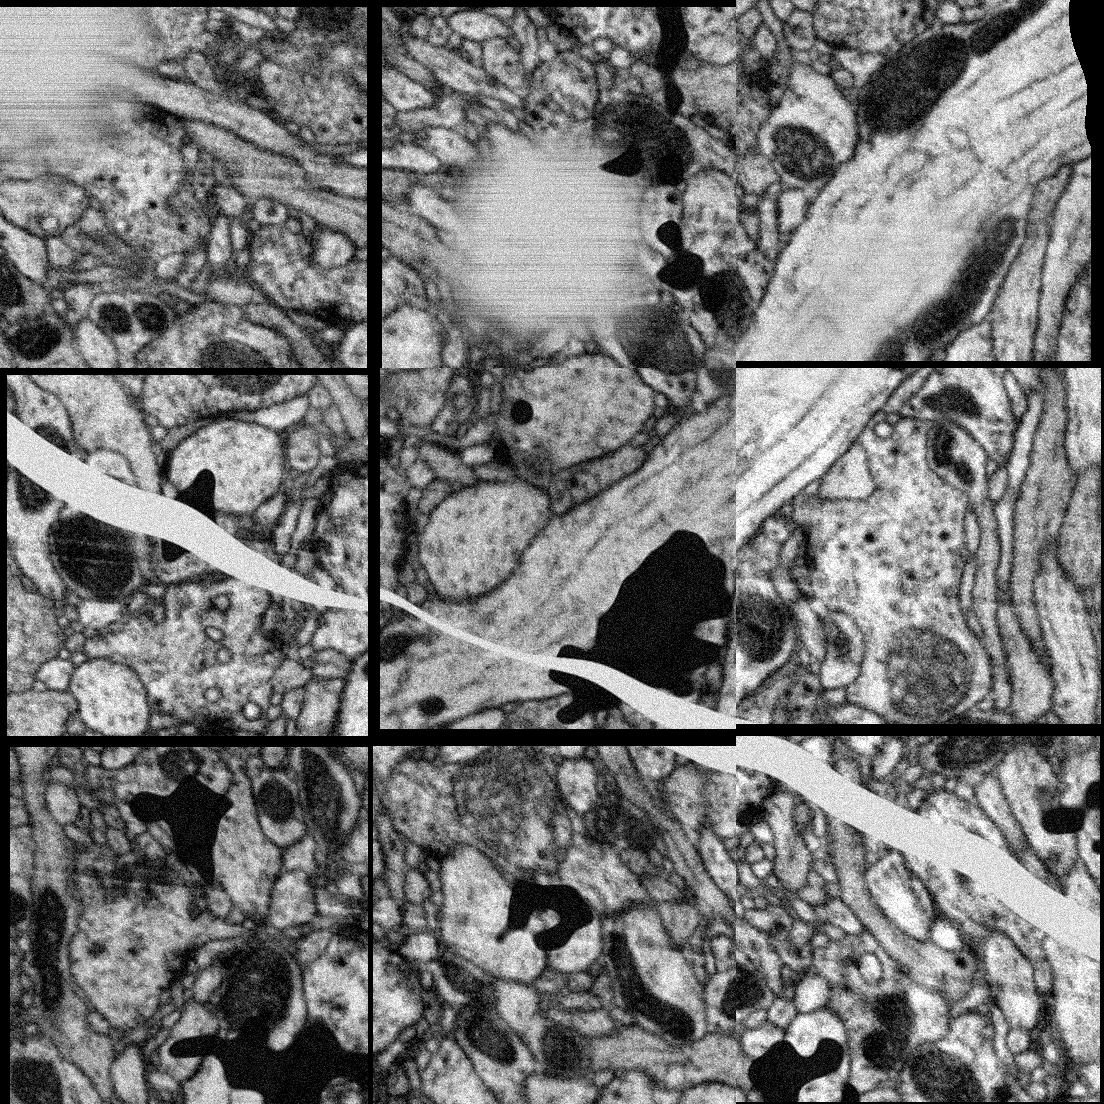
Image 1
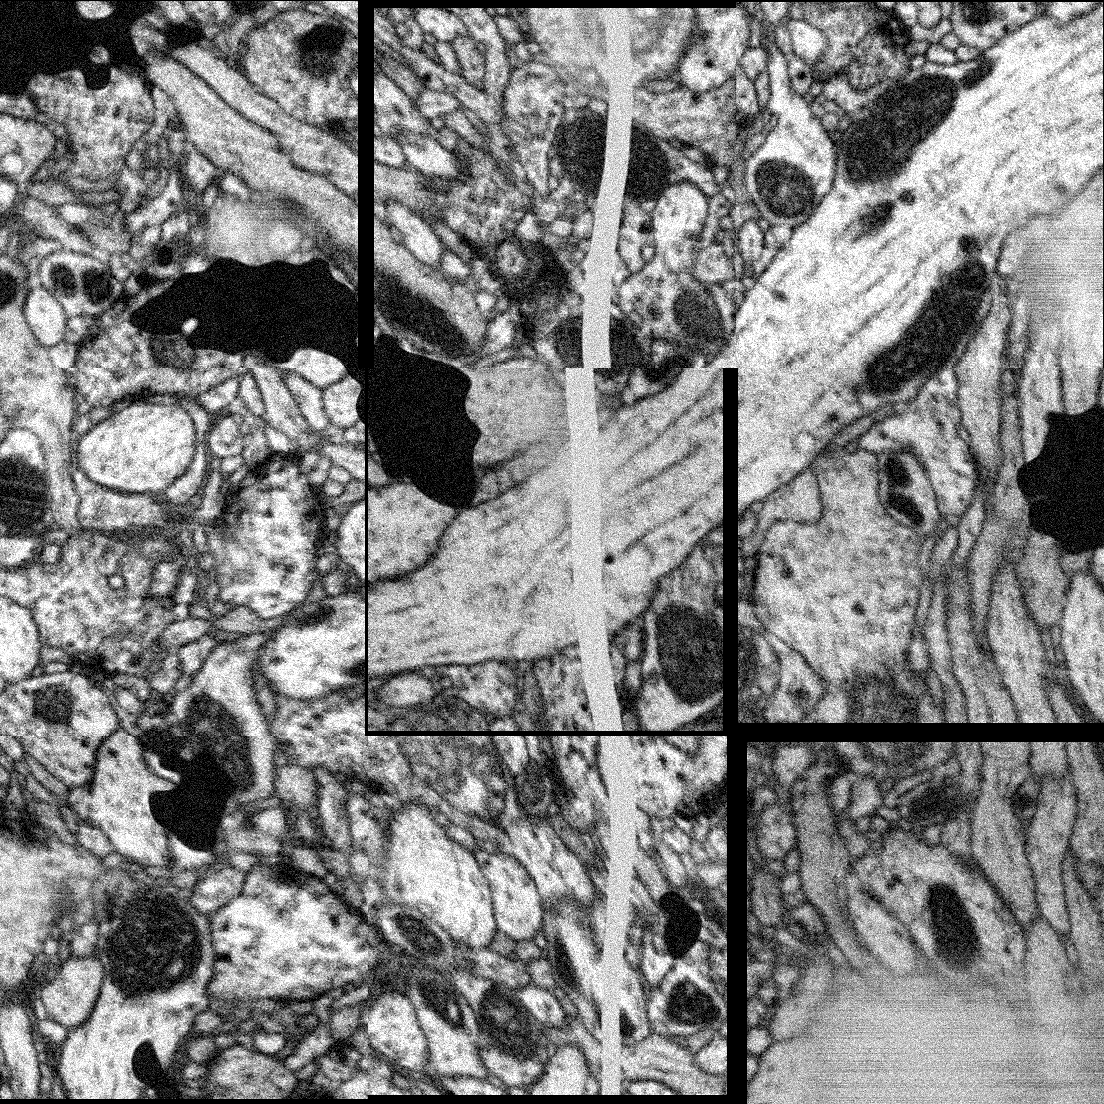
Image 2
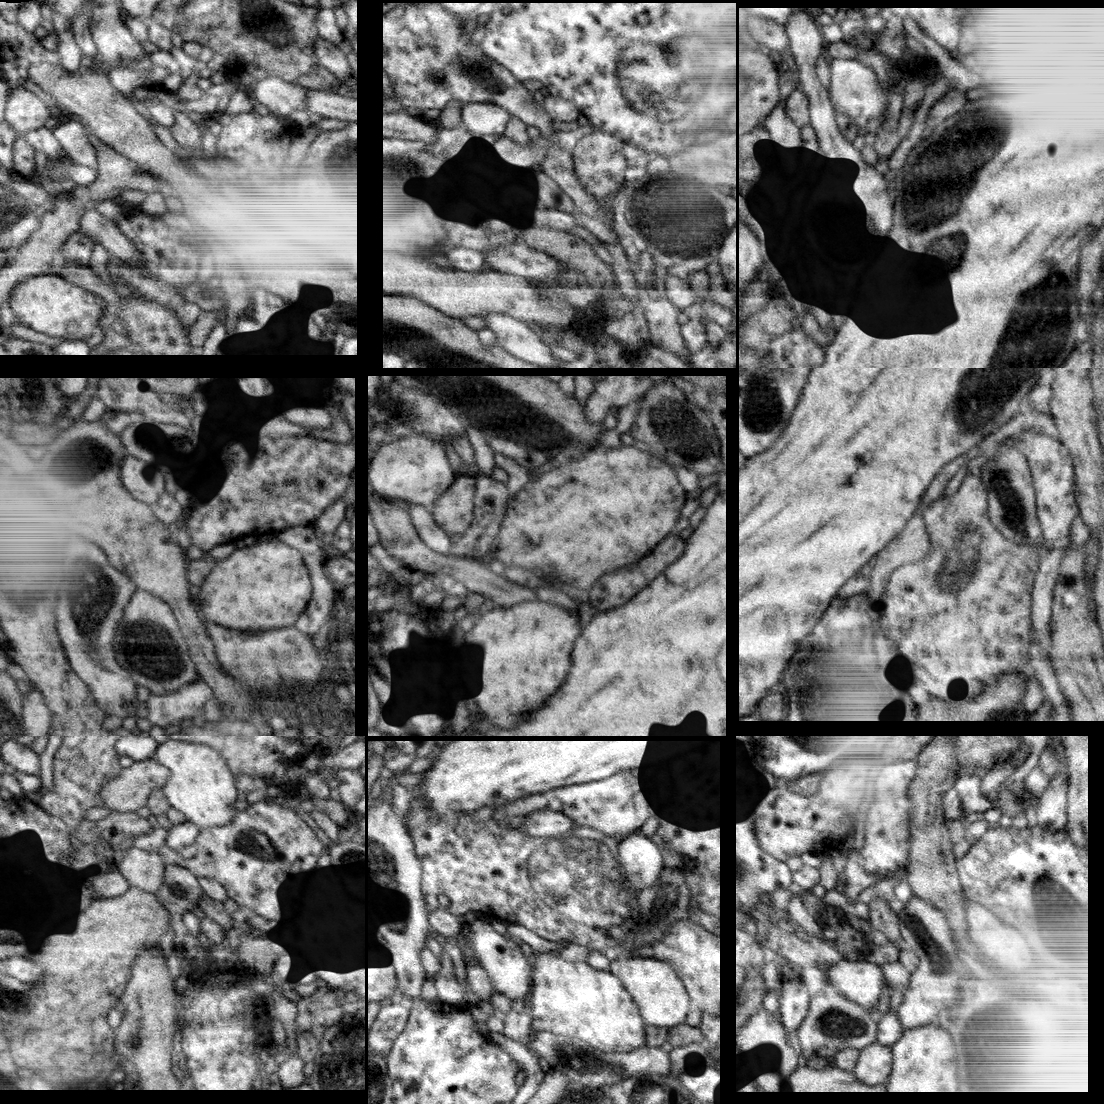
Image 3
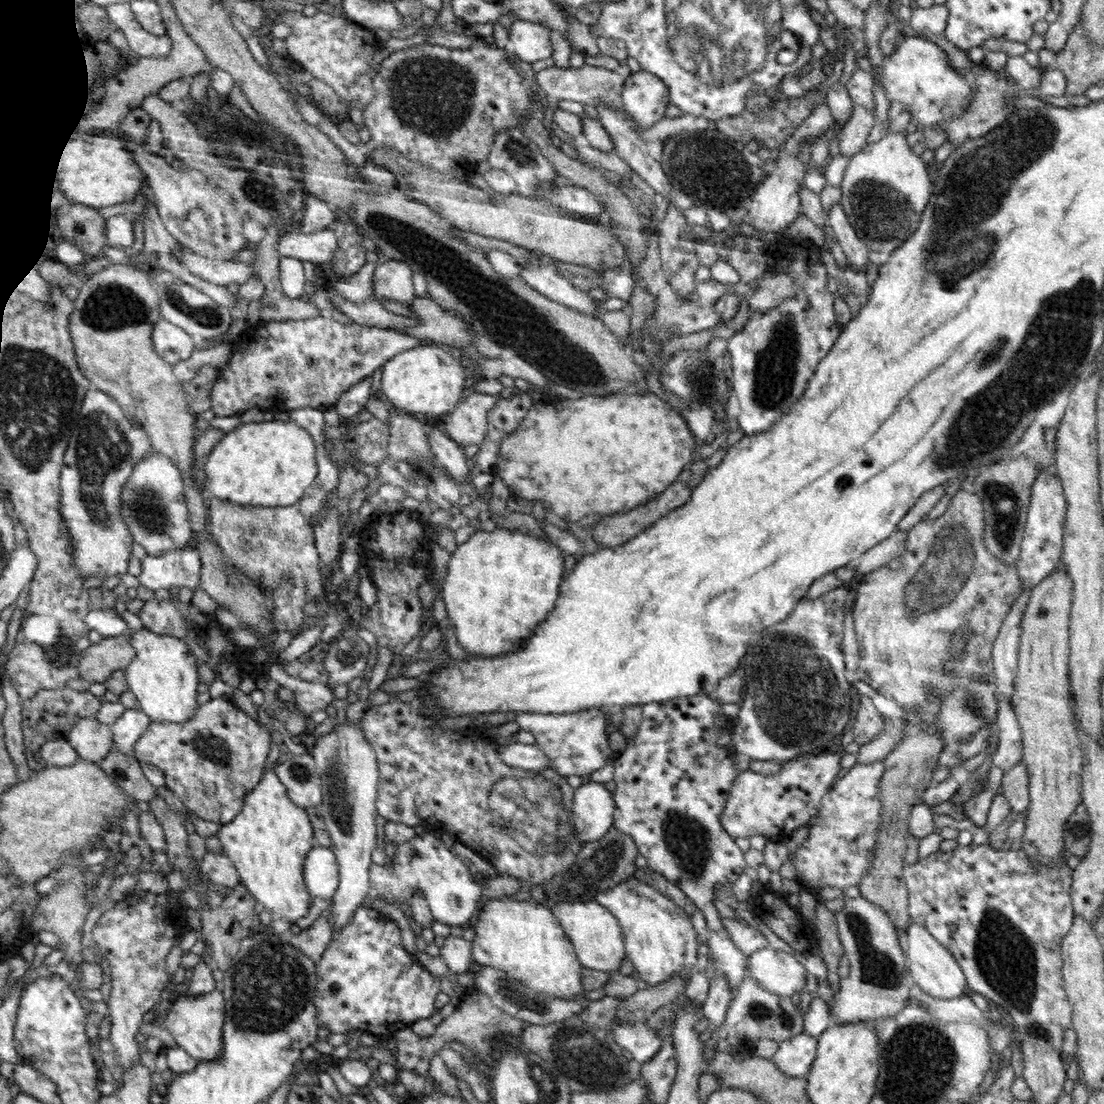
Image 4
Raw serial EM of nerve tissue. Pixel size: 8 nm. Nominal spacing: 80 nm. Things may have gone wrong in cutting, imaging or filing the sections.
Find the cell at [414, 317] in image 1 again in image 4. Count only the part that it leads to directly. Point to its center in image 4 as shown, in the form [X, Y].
[424, 381]

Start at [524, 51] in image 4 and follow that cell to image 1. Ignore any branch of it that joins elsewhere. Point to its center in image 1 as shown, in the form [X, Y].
[479, 26]

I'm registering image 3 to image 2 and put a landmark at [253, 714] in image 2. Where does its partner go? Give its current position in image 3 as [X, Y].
[407, 851]

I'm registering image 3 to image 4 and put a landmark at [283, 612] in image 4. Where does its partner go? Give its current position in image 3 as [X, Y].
[300, 729]

